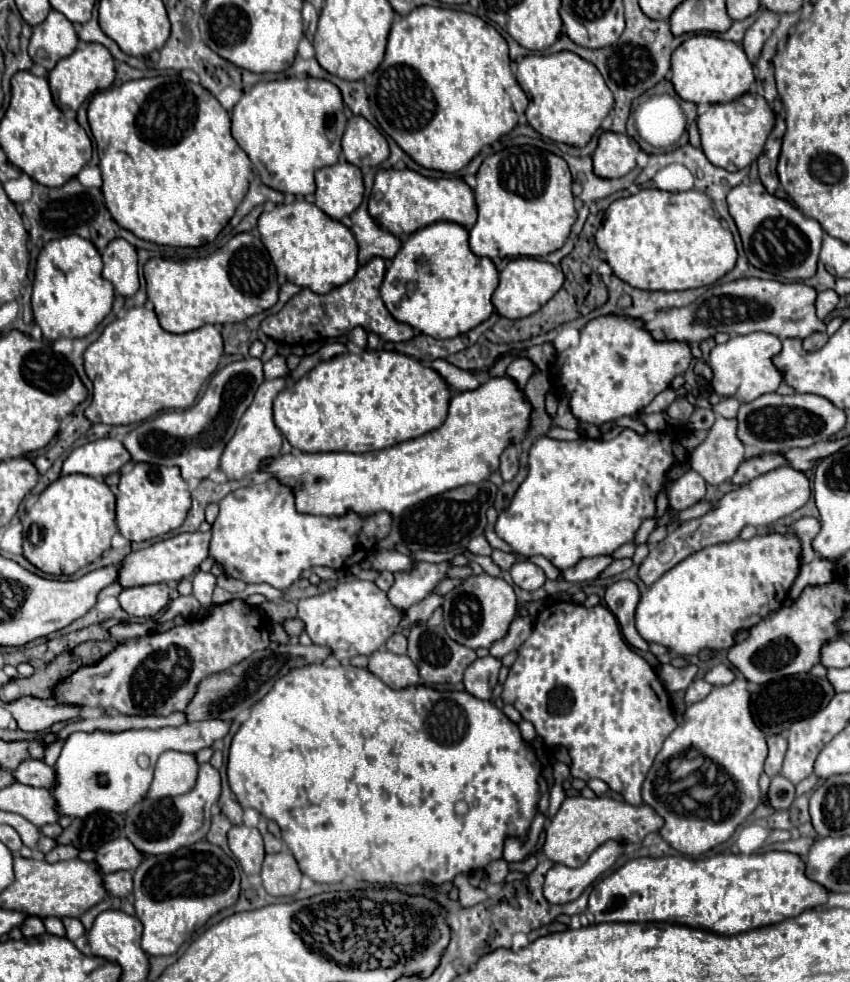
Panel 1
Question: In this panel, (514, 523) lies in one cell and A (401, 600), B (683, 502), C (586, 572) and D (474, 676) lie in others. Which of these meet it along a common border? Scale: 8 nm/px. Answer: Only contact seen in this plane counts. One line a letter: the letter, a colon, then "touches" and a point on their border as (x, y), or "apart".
A: apart
B: touches (680, 475)
C: touches (586, 557)
D: apart

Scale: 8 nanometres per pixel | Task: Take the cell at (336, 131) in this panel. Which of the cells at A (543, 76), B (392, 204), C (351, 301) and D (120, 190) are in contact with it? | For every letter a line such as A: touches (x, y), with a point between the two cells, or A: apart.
A: apart
B: apart
C: apart
D: touches (238, 142)

